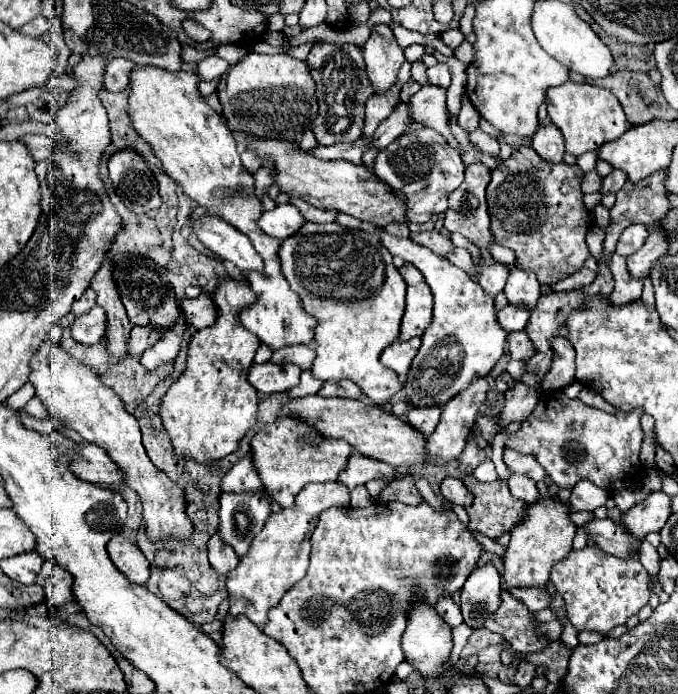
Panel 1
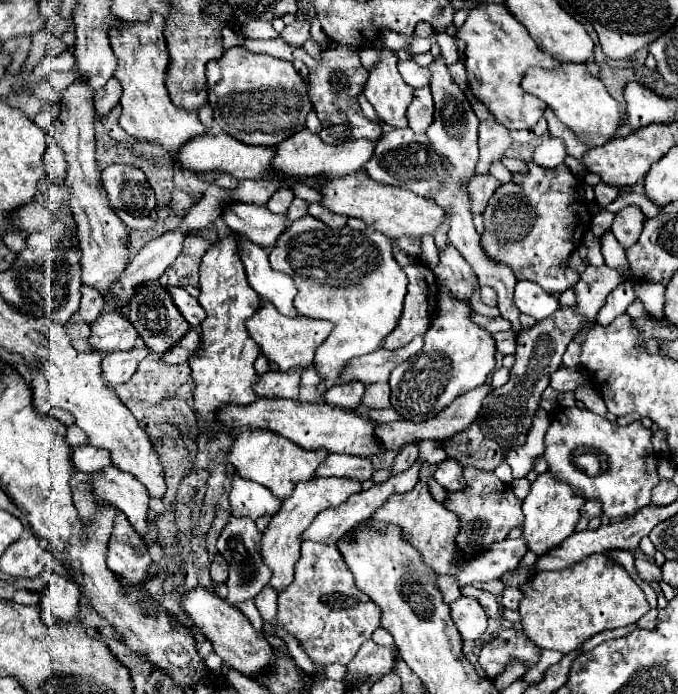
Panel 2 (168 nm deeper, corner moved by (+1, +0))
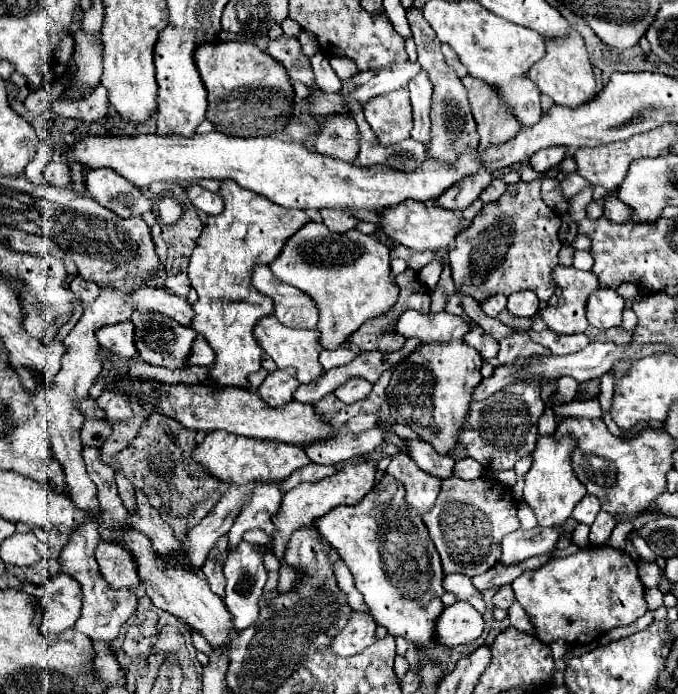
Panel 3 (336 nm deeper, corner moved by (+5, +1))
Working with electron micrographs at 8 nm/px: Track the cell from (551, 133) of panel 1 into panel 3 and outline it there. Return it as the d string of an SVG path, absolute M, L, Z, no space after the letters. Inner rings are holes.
M551 146L551 148L545 148L545 150L539 150L531 156L529 160L529 166L535 170L535 172L549 172L553 168L557 168L561 164L561 160L567 156L567 150L561 148L561 146Z

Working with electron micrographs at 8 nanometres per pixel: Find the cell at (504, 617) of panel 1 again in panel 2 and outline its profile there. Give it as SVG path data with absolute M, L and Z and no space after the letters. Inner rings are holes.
M473 585L463 587L463 591L461 591L461 593L463 593L463 595L469 595L469 597L477 597L477 601L483 605L483 609L485 609L487 617L491 617L491 619L501 617L501 607L499 607L499 603L497 603L497 599L495 599L495 595L493 595L493 593L483 591L483 589L475 589Z

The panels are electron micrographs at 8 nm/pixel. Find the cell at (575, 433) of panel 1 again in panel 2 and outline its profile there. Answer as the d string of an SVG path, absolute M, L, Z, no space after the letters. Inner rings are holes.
M587 407L557 409L552 418L545 433L545 461L549 463L551 475L557 481L571 485L585 499L599 499L603 503L603 513L611 521L629 517L637 509L649 505L649 495L659 483L655 451L651 445L651 429L645 429L641 421L633 421L631 425L621 427L607 417L595 415ZM585 453L595 453L597 457L601 457L599 471L595 475L587 475L585 469L577 465L579 457L583 457Z

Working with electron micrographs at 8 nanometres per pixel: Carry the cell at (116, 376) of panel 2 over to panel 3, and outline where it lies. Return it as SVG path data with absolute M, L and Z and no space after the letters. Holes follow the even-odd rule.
M103 392L97 398L97 406L105 412L105 420L109 420L109 422L133 418L133 410L129 408L129 400L125 400L125 396L117 396L117 392Z

